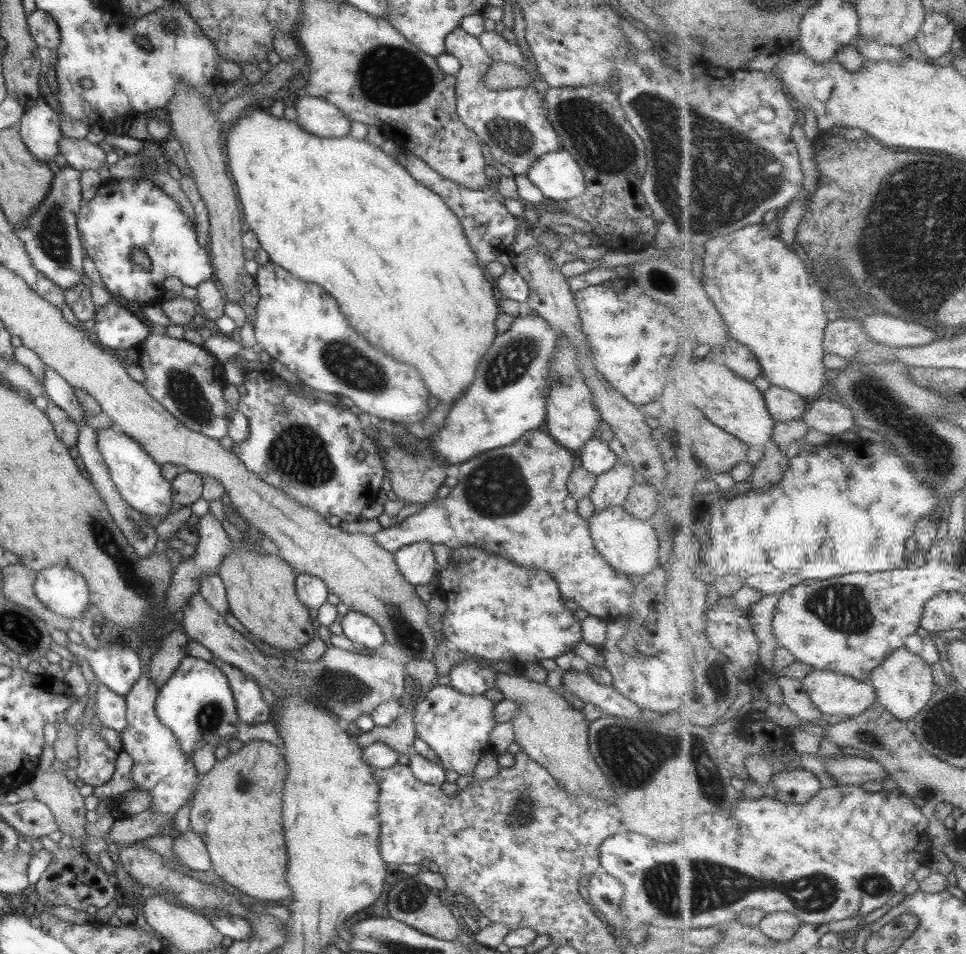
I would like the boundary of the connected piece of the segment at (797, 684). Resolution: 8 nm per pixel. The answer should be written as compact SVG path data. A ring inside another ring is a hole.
M780 676L779 684L784 694L784 703L799 718L810 724L823 723L826 716L818 706L815 706L801 679Z

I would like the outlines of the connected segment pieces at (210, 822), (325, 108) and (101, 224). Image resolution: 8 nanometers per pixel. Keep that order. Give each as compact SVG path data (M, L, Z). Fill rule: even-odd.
M251 740L243 743L237 752L217 760L207 774L199 776L196 795L193 796L188 828L203 839L213 864L211 871L223 882L251 898L277 902L291 897L286 881L288 856L281 828L282 790L287 775L288 764L283 759L281 748L263 740Z
M298 96L295 124L319 138L340 138L349 135L350 121L334 105L319 97Z
M141 175L127 180L102 180L95 195L89 202L82 204L76 214L76 231L87 258L93 262L99 277L107 290L121 301L155 303L161 302L165 292L162 282L167 277L179 279L185 286L195 288L203 281L213 279L213 266L207 248L199 246L196 230L181 211L177 202L165 195L161 189L153 185L149 178ZM132 248L140 248L149 259L149 268L141 268L131 264L129 254Z

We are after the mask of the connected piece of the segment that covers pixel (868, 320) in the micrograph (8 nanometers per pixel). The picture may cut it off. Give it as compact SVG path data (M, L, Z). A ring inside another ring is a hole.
M873 312L865 314L861 325L872 341L895 348L925 346L936 341L939 334L921 324L893 316L877 316Z

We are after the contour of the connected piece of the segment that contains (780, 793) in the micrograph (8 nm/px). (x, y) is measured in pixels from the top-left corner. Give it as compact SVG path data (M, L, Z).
M795 769L793 772L775 773L765 788L765 796L788 803L806 803L821 790L821 782L813 772Z

